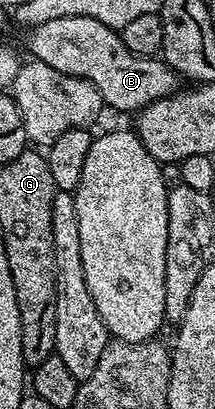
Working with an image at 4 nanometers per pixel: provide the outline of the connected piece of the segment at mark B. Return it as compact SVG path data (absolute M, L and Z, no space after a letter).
M56 17L29 28L30 51L37 62L52 65L65 75L80 77L100 93L103 104L114 111L137 113L152 101L163 99L179 90L180 79L161 58L137 55L124 45L115 28L92 17Z

